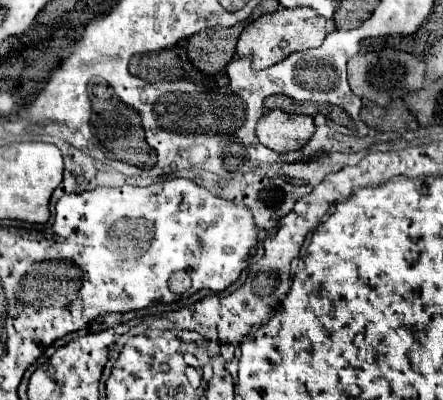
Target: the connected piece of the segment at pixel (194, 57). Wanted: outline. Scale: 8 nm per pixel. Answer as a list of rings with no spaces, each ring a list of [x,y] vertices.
[[[248,22],[232,28],[210,28],[188,38],[188,58],[196,70],[204,74],[218,74],[236,54],[236,40]]]

